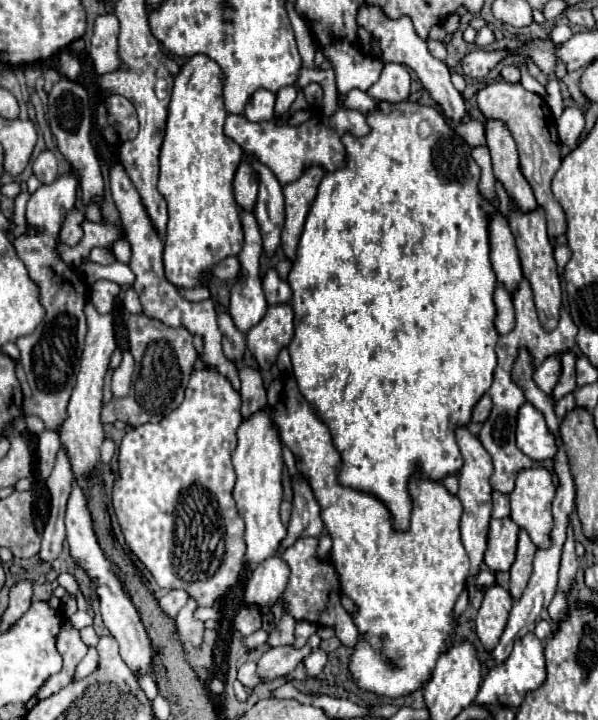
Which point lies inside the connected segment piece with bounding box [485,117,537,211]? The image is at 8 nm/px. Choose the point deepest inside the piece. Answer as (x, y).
(504, 153)

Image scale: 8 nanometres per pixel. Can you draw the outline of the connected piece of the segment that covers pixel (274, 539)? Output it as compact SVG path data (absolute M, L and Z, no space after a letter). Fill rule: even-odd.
M259 409L251 417L243 419L237 429L237 447L233 451L233 467L237 473L237 485L233 497L237 511L245 521L245 563L249 569L255 569L267 557L273 557L279 549L279 543L287 535L285 525L279 519L279 505L283 499L283 457L281 457L281 439L279 431L273 425L271 415L265 409Z

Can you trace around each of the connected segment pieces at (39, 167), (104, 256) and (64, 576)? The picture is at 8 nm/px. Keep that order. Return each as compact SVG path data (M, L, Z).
M43 151L33 161L33 173L45 185L49 185L51 181L55 181L55 177L57 177L57 159L55 159L55 155L51 151Z
M91 249L91 253L85 257L85 261L95 261L99 265L109 265L109 263L115 261L115 257L107 249Z
M61 573L57 581L59 581L59 585L61 585L61 587L65 587L71 595L77 595L79 587L77 587L77 581L75 581L75 577L73 577L71 573Z

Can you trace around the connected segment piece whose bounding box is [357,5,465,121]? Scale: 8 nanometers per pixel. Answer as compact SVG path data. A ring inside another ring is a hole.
M363 5L357 13L357 23L367 29L373 37L379 39L379 47L381 47L381 59L385 63L401 63L409 69L413 69L417 73L417 77L421 79L423 87L431 93L431 97L439 103L441 111L445 117L449 119L455 119L459 121L463 115L465 115L465 101L461 97L461 93L453 87L451 79L449 79L449 69L443 61L435 59L429 49L427 49L427 39L421 39L417 33L415 33L415 27L413 27L413 21L403 15L399 19L391 19L383 13L383 9L375 7L375 5Z

